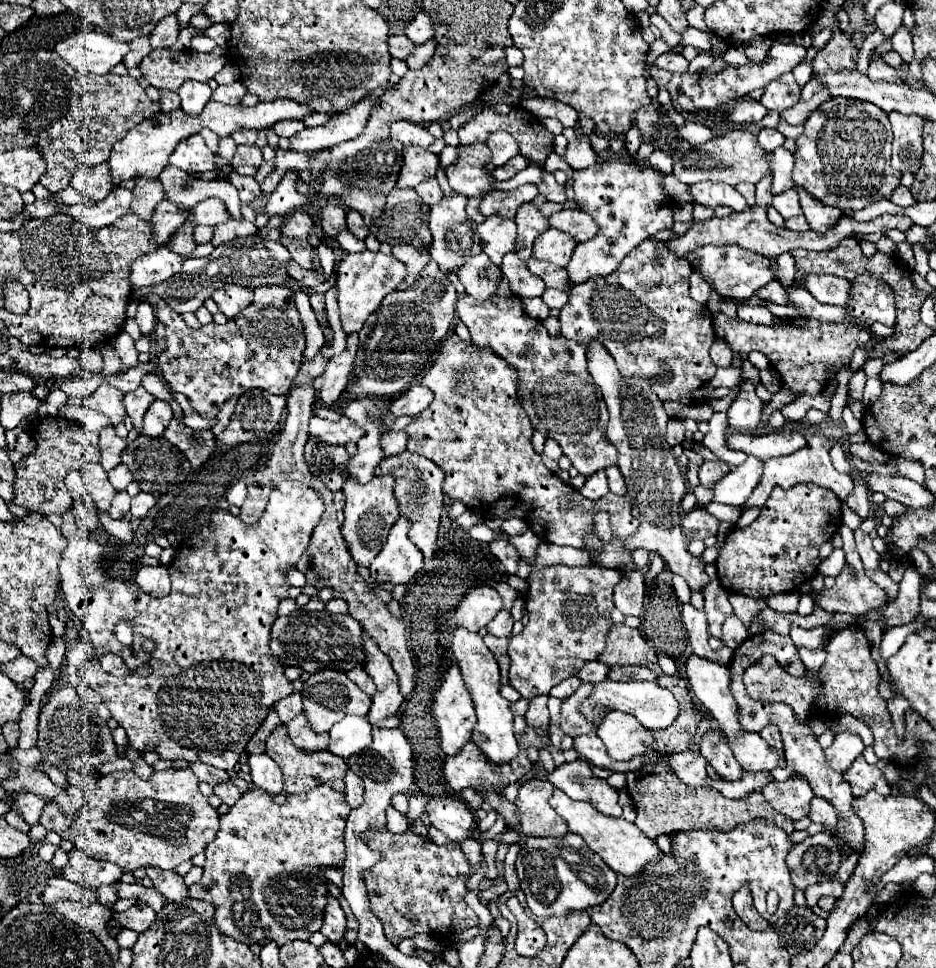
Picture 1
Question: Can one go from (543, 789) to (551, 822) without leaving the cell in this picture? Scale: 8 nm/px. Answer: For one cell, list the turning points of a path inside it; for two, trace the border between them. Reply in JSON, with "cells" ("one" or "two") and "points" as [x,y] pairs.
{"cells":"one","points":[[548,819]]}

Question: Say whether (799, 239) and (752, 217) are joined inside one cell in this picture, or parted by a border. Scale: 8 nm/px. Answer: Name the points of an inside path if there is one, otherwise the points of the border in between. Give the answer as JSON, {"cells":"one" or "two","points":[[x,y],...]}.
{"cells":"one","points":[[762,223],[756,217]]}

